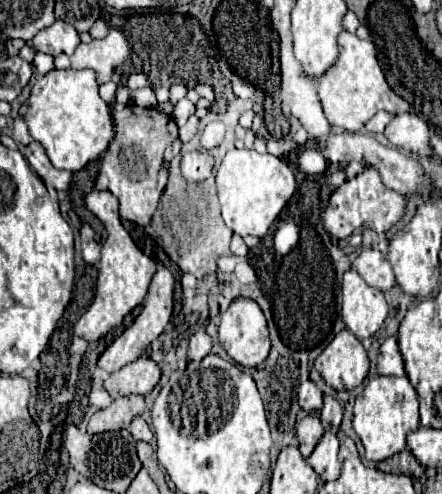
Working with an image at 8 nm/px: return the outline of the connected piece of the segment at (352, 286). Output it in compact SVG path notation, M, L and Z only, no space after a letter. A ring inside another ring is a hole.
M346 271L342 280L343 301L340 316L358 339L372 337L384 323L388 305L384 293L366 285L366 281L354 271Z

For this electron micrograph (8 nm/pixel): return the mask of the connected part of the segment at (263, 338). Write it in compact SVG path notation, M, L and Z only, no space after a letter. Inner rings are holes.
M244 297L230 303L230 307L221 315L220 343L226 349L226 353L234 359L234 363L246 369L258 367L266 361L270 353L270 337L268 337L264 313L258 307L258 303L254 303L252 299L244 299Z

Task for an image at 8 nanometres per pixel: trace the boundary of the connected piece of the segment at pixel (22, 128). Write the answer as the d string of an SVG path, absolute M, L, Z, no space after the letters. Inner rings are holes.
M16 117L16 119L14 119L12 139L14 139L16 143L22 143L24 147L32 143L32 139L30 139L30 135L28 135L28 129L26 129L26 123L24 123L24 119L22 119L22 117Z

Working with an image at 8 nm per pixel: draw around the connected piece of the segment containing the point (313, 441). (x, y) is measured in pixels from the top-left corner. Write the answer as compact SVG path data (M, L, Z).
M306 415L304 419L300 419L296 423L296 437L300 441L300 453L304 459L310 457L310 453L314 451L314 447L322 439L322 435L324 435L324 427L322 427L318 415Z

